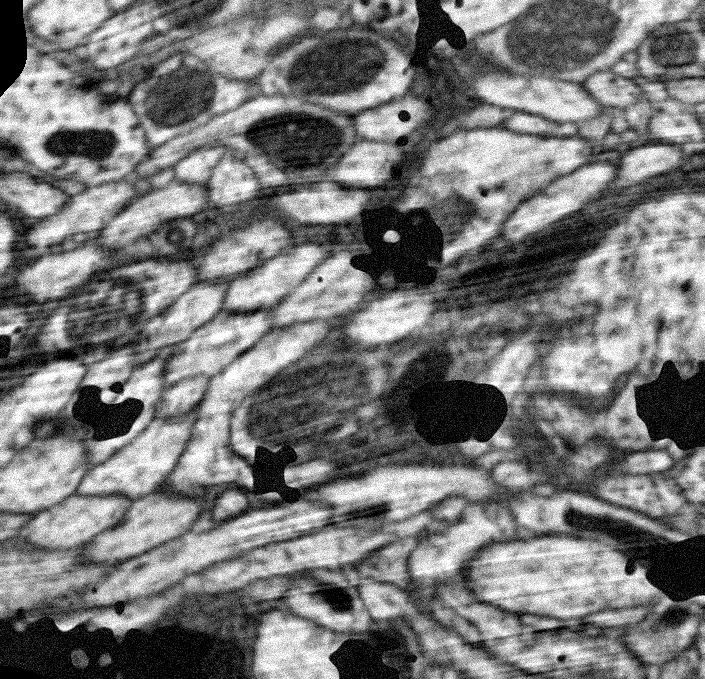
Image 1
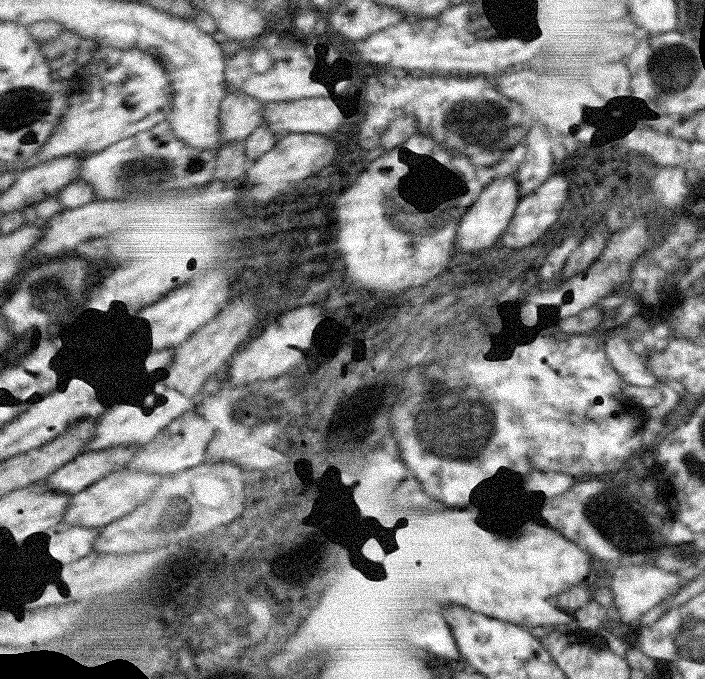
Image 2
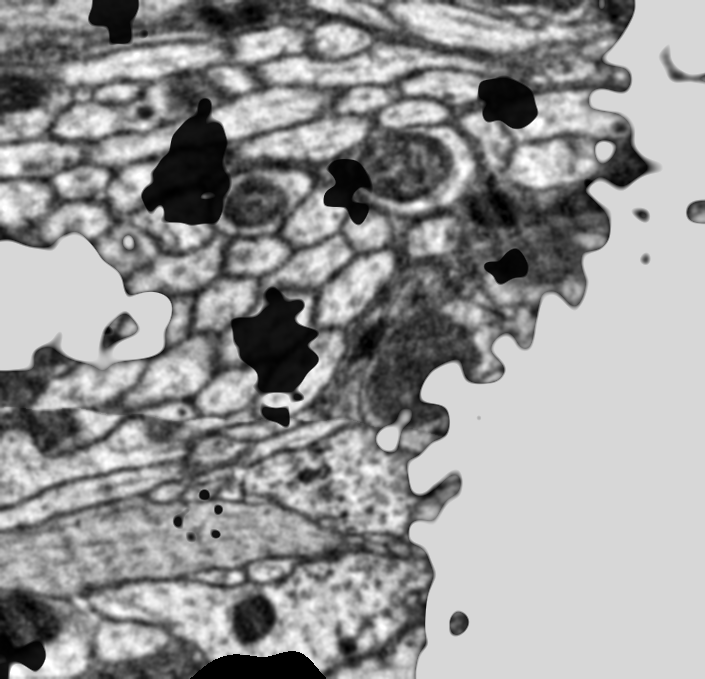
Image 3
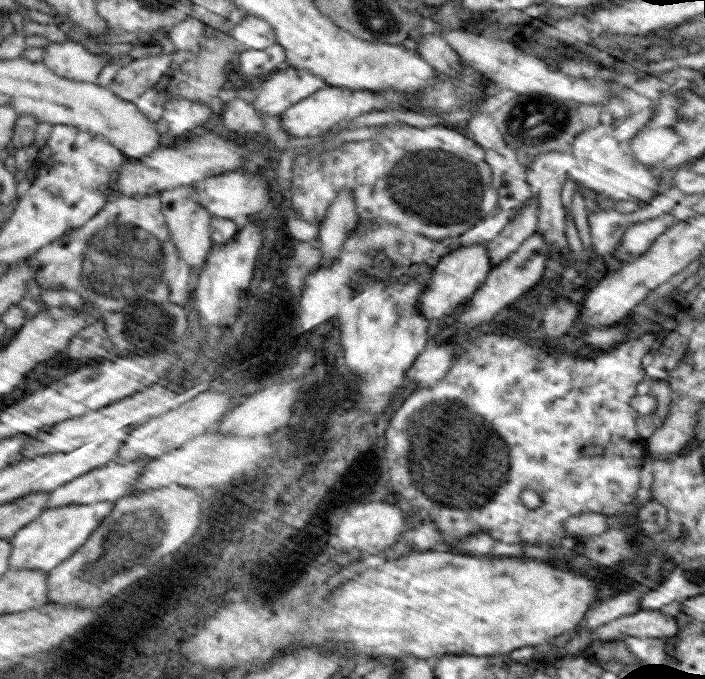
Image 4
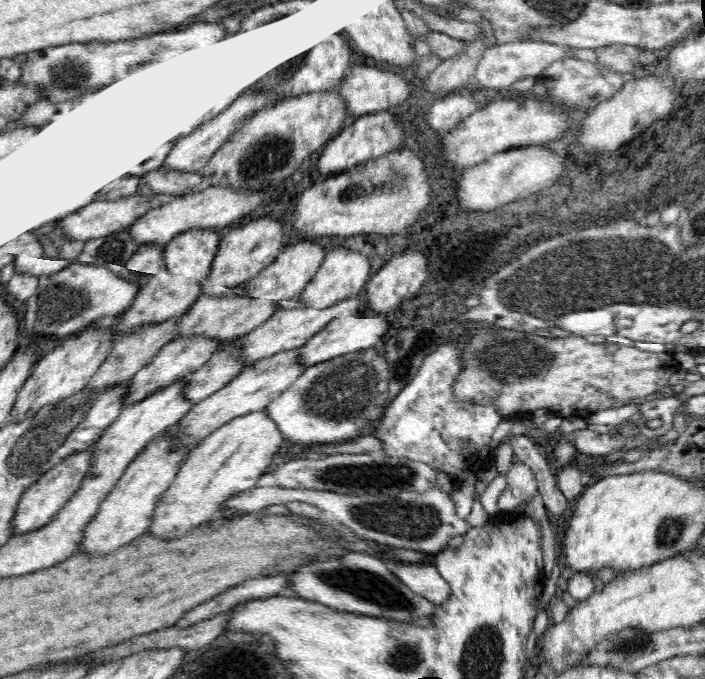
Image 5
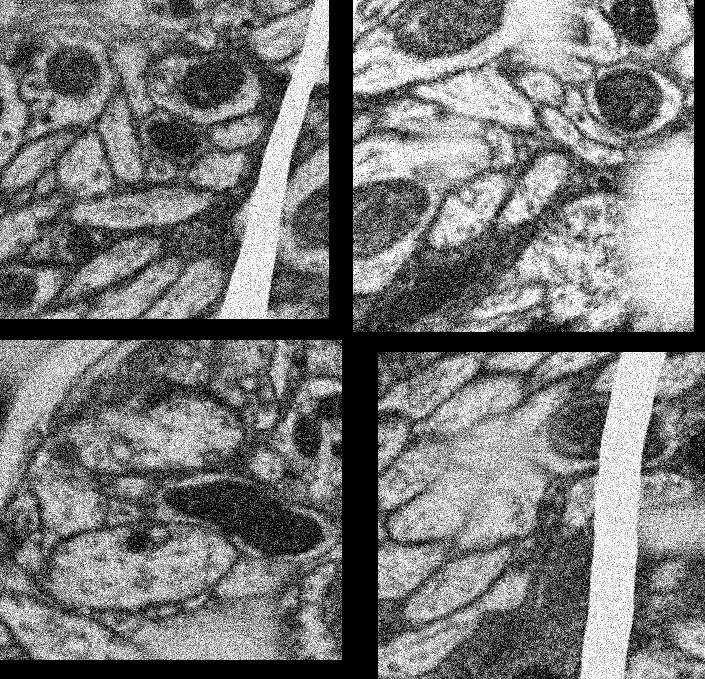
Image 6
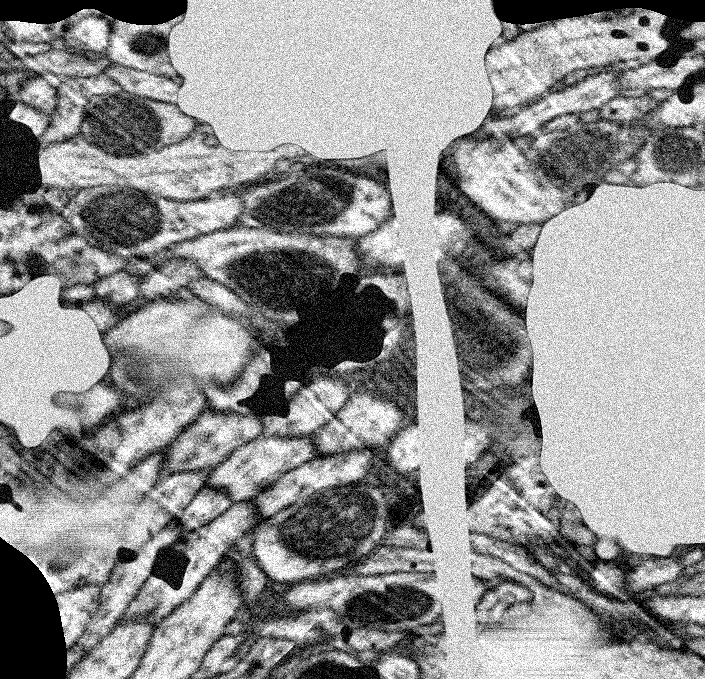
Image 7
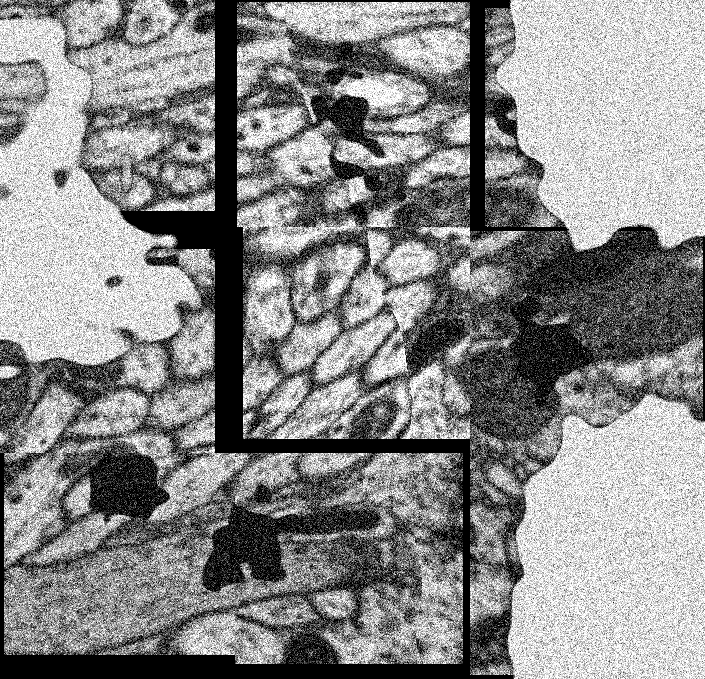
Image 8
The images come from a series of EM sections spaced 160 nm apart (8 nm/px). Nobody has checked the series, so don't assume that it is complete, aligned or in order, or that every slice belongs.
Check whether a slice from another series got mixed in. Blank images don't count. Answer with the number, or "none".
none

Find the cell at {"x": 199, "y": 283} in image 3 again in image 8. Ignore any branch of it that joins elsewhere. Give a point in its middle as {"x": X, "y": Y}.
{"x": 255, "y": 385}

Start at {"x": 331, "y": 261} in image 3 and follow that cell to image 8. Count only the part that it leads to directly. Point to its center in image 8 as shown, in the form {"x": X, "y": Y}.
{"x": 349, "y": 351}

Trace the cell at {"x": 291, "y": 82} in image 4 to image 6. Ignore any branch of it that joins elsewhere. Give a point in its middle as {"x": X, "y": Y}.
{"x": 281, "y": 39}

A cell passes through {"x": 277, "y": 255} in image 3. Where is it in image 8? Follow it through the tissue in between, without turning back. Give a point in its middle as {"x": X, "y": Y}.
{"x": 303, "y": 348}

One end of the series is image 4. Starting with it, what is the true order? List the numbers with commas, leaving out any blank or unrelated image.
4, 2, 6, 1, 7, 5, 8, 3

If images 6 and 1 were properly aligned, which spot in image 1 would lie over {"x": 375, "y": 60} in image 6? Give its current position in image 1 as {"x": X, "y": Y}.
{"x": 480, "y": 58}

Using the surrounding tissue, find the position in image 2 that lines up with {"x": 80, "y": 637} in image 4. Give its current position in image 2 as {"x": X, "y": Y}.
{"x": 97, "y": 598}

